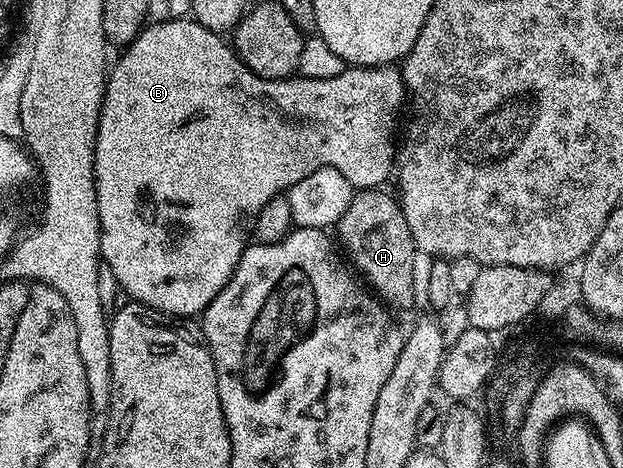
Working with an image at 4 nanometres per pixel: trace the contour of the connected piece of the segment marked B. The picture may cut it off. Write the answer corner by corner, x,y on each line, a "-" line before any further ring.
184,18
182,20
160,20
151,22
144,27
136,40
132,40
130,44
122,49
123,57
119,61
114,61
113,67
110,69
106,85
103,89
103,109
99,115
99,129
95,135
95,193
97,194
97,210
99,211
99,254
102,263
107,264
113,274
116,275
118,287
128,292
130,299
137,304
144,304
158,312
164,312
166,316
178,316
180,318
198,317
209,306
209,302
213,302
213,298
217,298
217,294
221,294
221,290
229,282
229,278
235,272
237,262
241,258
241,254
247,249
247,245
253,236
255,219
261,210
261,206
265,206
265,202
269,202
269,198
274,196
282,196
291,191
291,187
297,182
301,182
301,178
309,178
309,174
313,174
322,168
335,168
351,183
352,189
362,190
365,188
377,188
386,185
388,176
392,175
395,166
395,157
397,155
397,132
395,136
395,119
399,116
399,107
405,104
405,89
403,87
403,74
398,67
380,66
378,68
357,68
354,66
344,67
341,74
337,74
337,78
305,78
301,75
294,75
285,80
267,80
264,76
253,74
249,70
249,66
245,66
245,62
236,57
234,51
229,50
223,44
219,44
220,37
213,34
209,30
205,30
205,26
198,24
193,18

